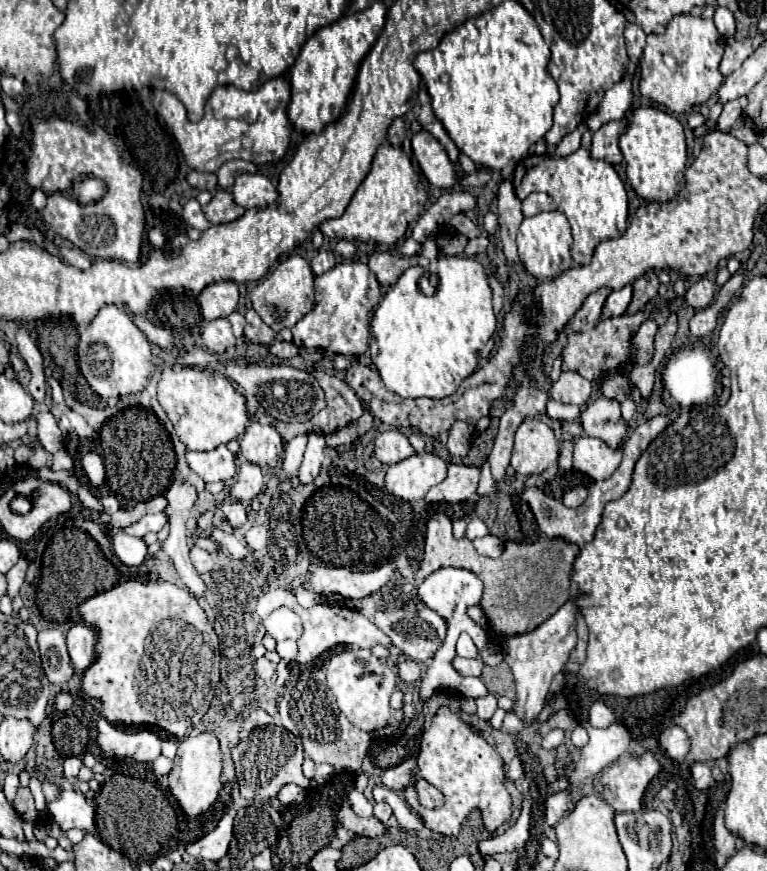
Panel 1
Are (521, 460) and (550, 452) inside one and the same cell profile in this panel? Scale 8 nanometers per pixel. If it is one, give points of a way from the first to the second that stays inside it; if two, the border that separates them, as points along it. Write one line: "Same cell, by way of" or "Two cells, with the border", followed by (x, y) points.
Same cell, by way of (535, 455)

